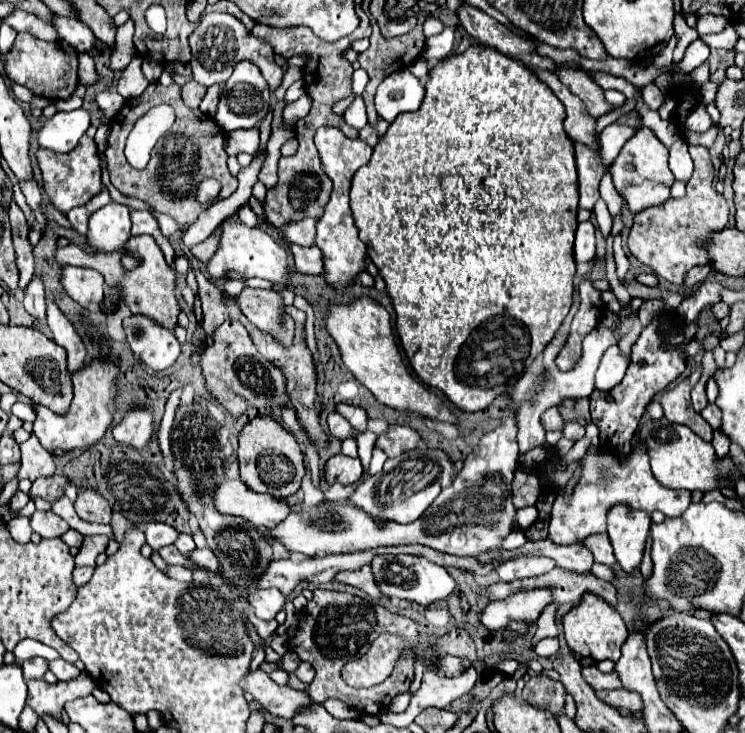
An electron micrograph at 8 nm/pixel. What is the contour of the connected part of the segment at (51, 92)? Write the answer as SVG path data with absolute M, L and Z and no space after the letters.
M19 33L11 53L5 57L5 73L11 81L27 87L33 95L57 101L69 99L77 87L77 51L63 41L39 41L31 33Z

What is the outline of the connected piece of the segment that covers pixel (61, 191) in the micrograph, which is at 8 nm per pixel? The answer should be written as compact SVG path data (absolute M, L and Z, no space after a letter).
M85 135L73 151L63 153L63 155L55 155L47 149L39 149L35 155L37 155L39 167L43 173L43 189L49 195L49 199L57 211L69 213L73 207L85 205L91 197L95 197L101 191L103 185L101 185L99 153L97 153L95 141L91 137Z

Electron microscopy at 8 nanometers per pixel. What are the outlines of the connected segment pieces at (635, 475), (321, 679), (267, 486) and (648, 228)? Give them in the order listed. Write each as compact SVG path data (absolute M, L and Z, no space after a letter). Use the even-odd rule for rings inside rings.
M635 445L631 455L623 463L611 451L599 451L599 449L591 451L583 459L581 479L573 489L571 503L567 505L563 501L561 493L563 493L565 483L571 479L575 467L577 465L571 465L567 471L557 473L557 475L549 475L551 463L547 463L543 469L543 475L551 477L551 485L557 487L557 499L553 503L553 513L551 513L551 521L549 521L549 539L557 545L573 545L591 533L605 531L605 527L607 527L605 515L615 503L627 503L629 507L643 509L647 513L657 509L667 517L679 517L691 503L691 491L675 491L675 489L663 487L655 479L655 475L651 475L651 467L647 465L647 455L641 445Z
M315 589L313 595L315 597L307 603L307 607L301 613L297 635L293 637L293 651L299 655L301 661L311 663L315 669L315 679L309 685L307 695L315 703L323 703L329 697L339 699L339 701L355 707L363 715L379 715L379 713L387 711L391 699L399 693L407 693L411 687L415 647L419 643L417 625L407 617L393 615L387 609L383 609L381 605L365 601L365 599L349 595L349 593ZM383 633L393 633L409 645L403 649L393 673L381 685L375 685L369 689L355 689L355 687L345 685L345 681L341 679L341 667L349 659L353 659L359 651L367 651L369 645Z
M255 417L243 427L243 431L239 433L237 459L241 481L255 493L269 493L281 501L297 493L297 489L301 487L301 479L305 475L303 453L295 437L271 417Z
M689 145L689 153L695 171L687 183L687 195L637 213L629 233L631 253L677 289L683 287L689 269L711 263L707 243L711 241L711 235L723 231L729 221L729 205L725 197L713 189L713 163L709 159L709 149L703 145Z

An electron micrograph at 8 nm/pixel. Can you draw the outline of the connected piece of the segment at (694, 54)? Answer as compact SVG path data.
M697 39L697 41L693 41L689 45L689 49L685 51L685 57L681 59L681 63L677 63L677 69L683 71L683 73L689 73L695 67L699 67L701 63L705 63L707 57L709 57L709 53L711 53L709 47L701 39Z

